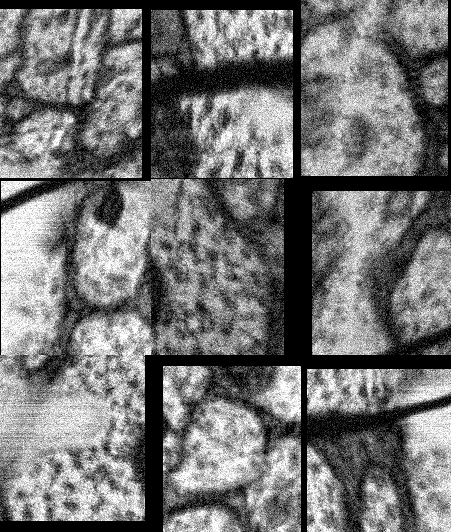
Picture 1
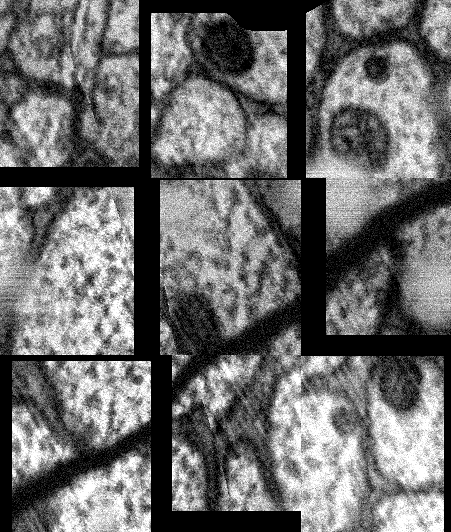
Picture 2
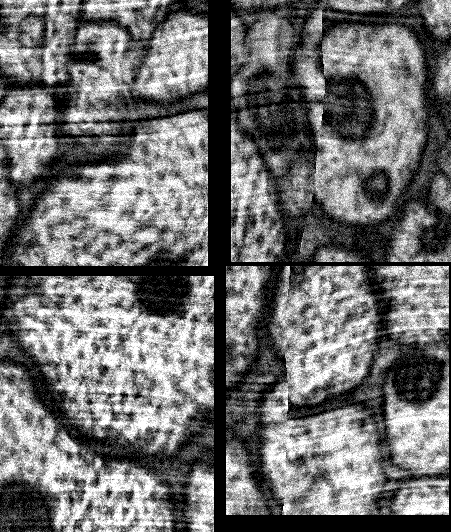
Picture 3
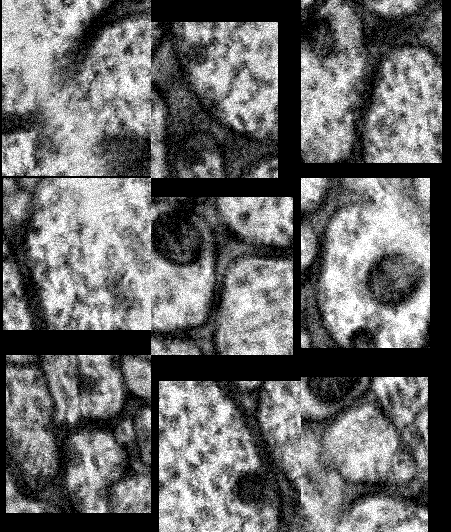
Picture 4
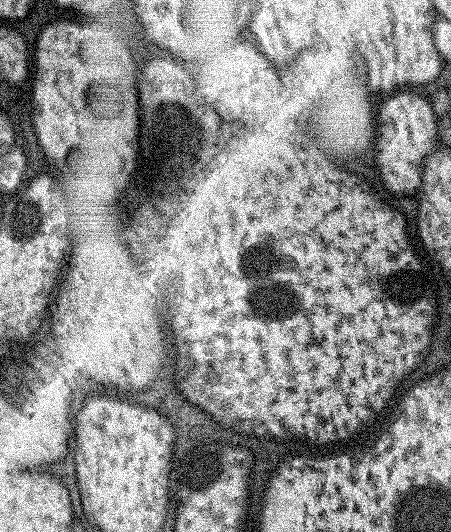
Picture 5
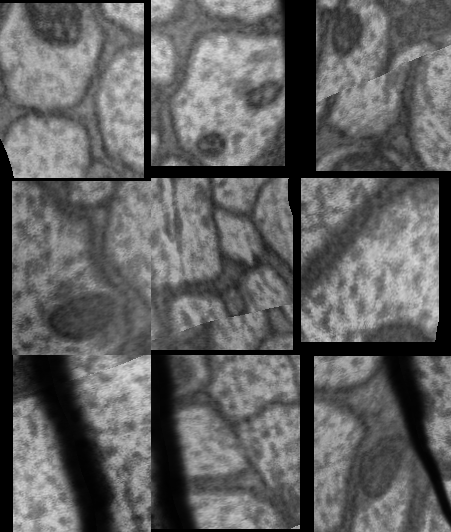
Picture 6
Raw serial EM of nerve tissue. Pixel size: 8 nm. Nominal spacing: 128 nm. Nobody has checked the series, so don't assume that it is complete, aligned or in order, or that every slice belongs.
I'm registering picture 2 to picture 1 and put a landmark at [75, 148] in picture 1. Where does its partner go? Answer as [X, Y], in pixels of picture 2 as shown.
[73, 139]

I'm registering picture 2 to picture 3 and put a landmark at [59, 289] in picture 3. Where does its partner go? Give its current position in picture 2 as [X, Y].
[66, 319]

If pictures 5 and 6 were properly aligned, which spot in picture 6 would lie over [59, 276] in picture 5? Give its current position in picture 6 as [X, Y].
[412, 74]

